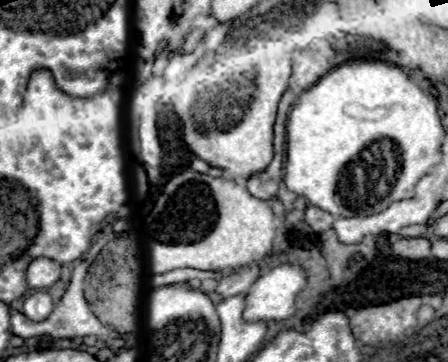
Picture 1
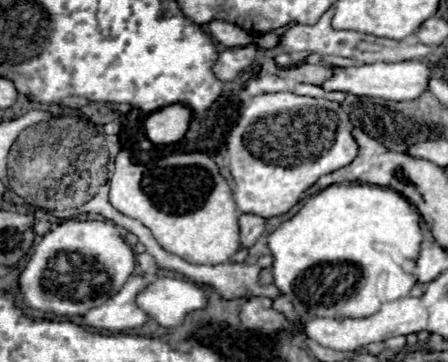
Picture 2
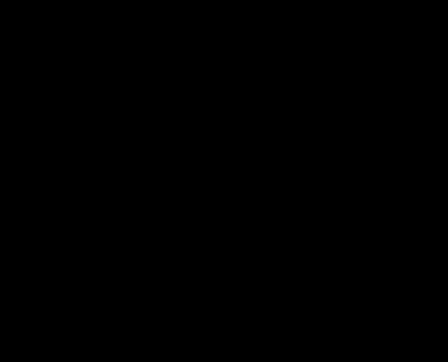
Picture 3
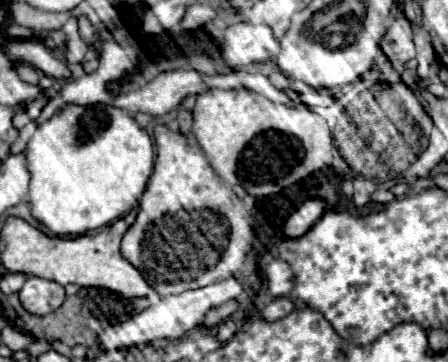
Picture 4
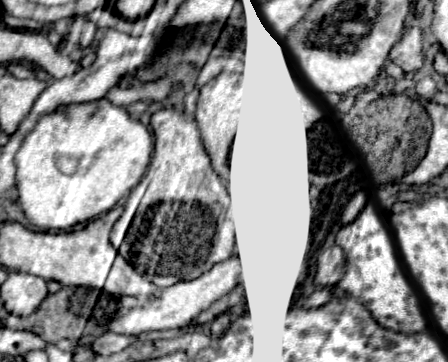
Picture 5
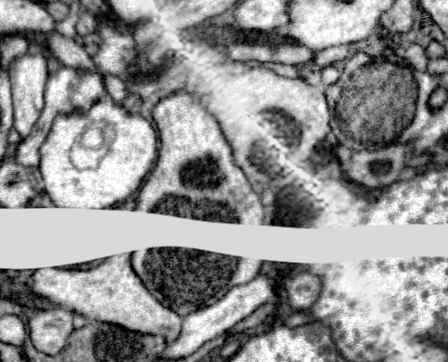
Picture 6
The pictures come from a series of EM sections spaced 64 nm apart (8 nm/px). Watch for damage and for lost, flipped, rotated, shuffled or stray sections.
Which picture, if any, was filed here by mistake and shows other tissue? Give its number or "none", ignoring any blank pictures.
none

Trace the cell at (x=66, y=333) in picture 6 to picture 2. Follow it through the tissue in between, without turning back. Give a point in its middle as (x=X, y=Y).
(x=441, y=152)

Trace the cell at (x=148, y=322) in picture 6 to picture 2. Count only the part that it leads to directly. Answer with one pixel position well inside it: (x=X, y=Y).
(x=443, y=204)

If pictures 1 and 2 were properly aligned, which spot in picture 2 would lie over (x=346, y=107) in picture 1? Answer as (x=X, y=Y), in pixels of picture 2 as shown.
(x=362, y=219)

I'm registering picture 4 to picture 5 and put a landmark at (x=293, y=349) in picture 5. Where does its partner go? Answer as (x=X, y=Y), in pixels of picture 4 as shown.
(x=270, y=353)

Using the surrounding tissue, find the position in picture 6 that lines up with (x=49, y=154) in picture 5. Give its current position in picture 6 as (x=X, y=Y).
(x=67, y=150)

